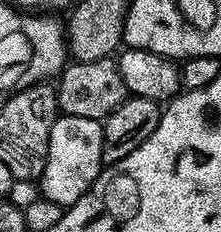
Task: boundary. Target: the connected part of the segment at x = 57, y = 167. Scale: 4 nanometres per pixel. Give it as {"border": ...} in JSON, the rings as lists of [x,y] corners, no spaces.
{"border":[[[57,114],[50,129],[50,149],[46,169],[38,180],[39,194],[65,209],[73,207],[92,187],[102,170],[102,137],[104,125],[99,119]]]}

